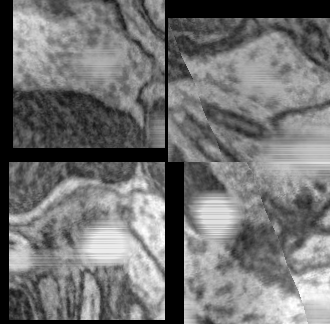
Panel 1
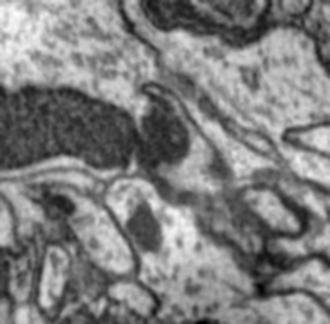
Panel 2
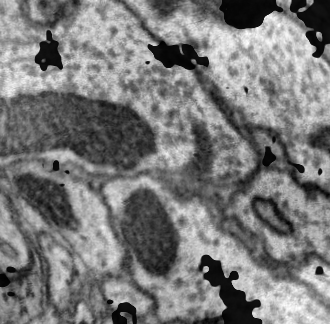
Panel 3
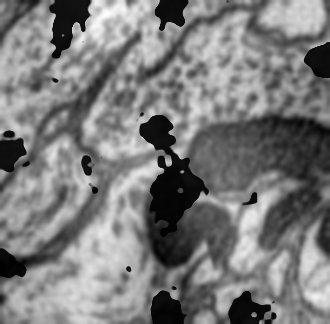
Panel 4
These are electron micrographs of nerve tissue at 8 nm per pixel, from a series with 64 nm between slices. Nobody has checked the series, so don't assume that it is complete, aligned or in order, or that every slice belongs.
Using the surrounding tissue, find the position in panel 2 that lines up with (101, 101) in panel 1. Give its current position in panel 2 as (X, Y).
(87, 89)

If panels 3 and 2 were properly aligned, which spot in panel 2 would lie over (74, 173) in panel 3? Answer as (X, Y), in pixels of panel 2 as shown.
(79, 178)

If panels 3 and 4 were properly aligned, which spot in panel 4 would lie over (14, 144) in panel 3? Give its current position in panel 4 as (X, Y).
(317, 164)

